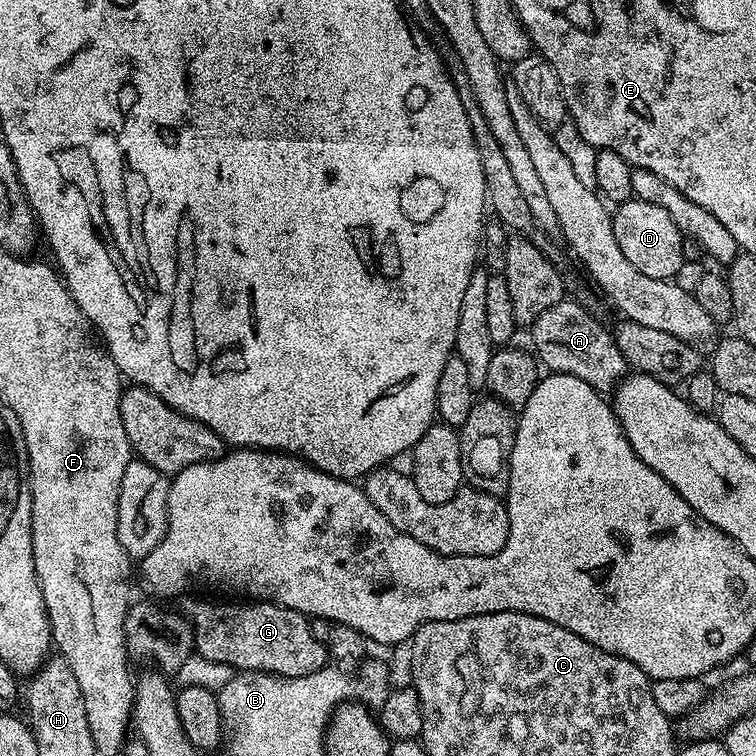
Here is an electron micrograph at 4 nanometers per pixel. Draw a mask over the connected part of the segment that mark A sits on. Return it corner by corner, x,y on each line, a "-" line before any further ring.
565,298
550,306
550,310
538,314
530,332
536,343
535,355
545,369
548,367
549,373
561,372
582,378
582,382
589,384
595,392
608,394
624,379
629,366
622,358
622,350
618,350
613,333
609,329
607,332
596,319
575,299

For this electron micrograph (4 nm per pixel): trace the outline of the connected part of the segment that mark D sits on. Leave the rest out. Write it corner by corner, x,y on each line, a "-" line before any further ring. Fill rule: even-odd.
635,198
615,205
612,229
618,247
622,249
622,254
626,254
626,262
632,263
650,278
675,281
678,270
684,265
686,237
678,230
674,218
662,210
662,206
654,206
654,202
642,202

